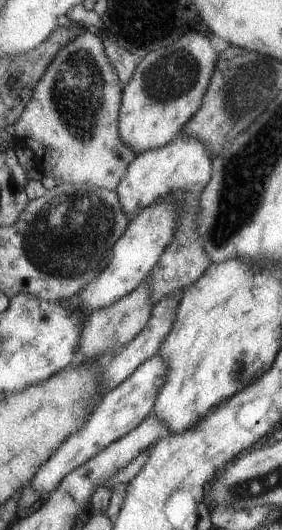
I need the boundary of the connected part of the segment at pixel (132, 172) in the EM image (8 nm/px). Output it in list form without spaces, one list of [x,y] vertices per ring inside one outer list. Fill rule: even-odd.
[[[182,129],[170,142],[159,148],[144,150],[137,154],[127,167],[125,176],[116,189],[120,205],[132,219],[149,203],[160,196],[184,191],[199,194],[211,178],[213,158],[202,140],[182,134]]]

